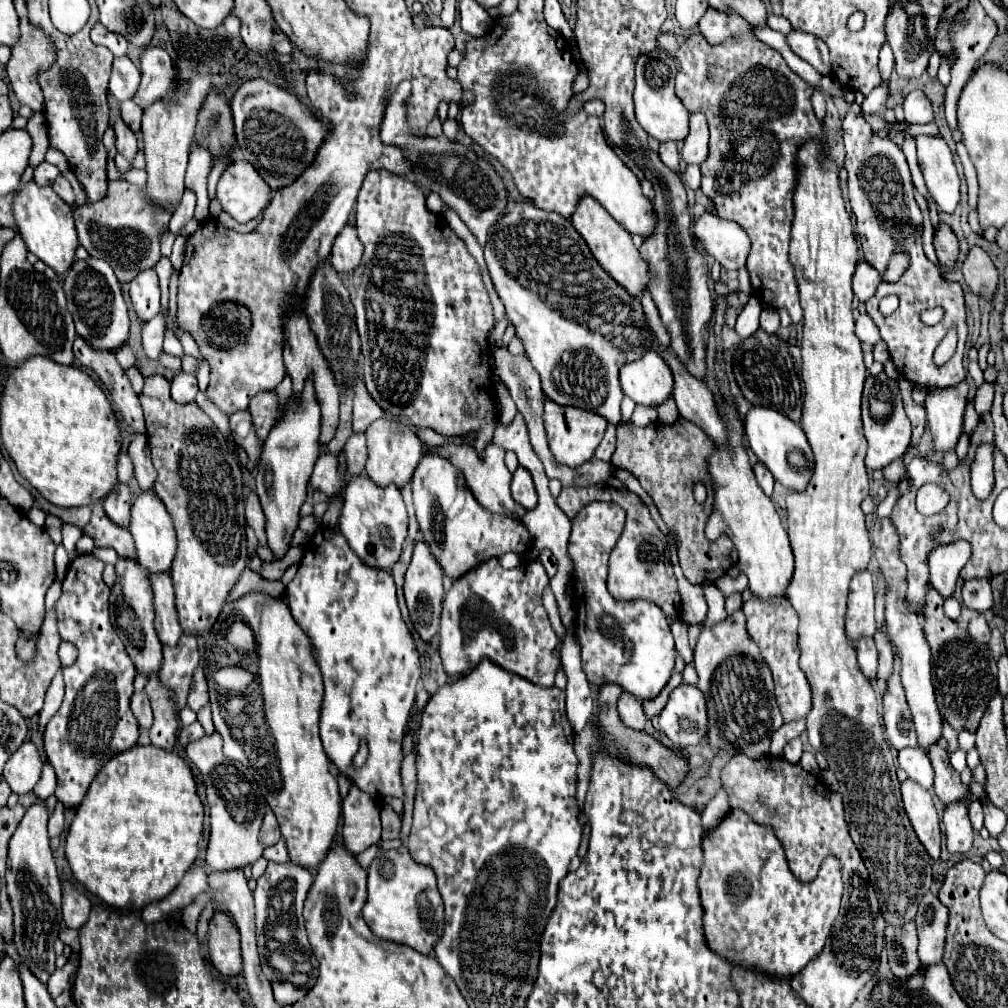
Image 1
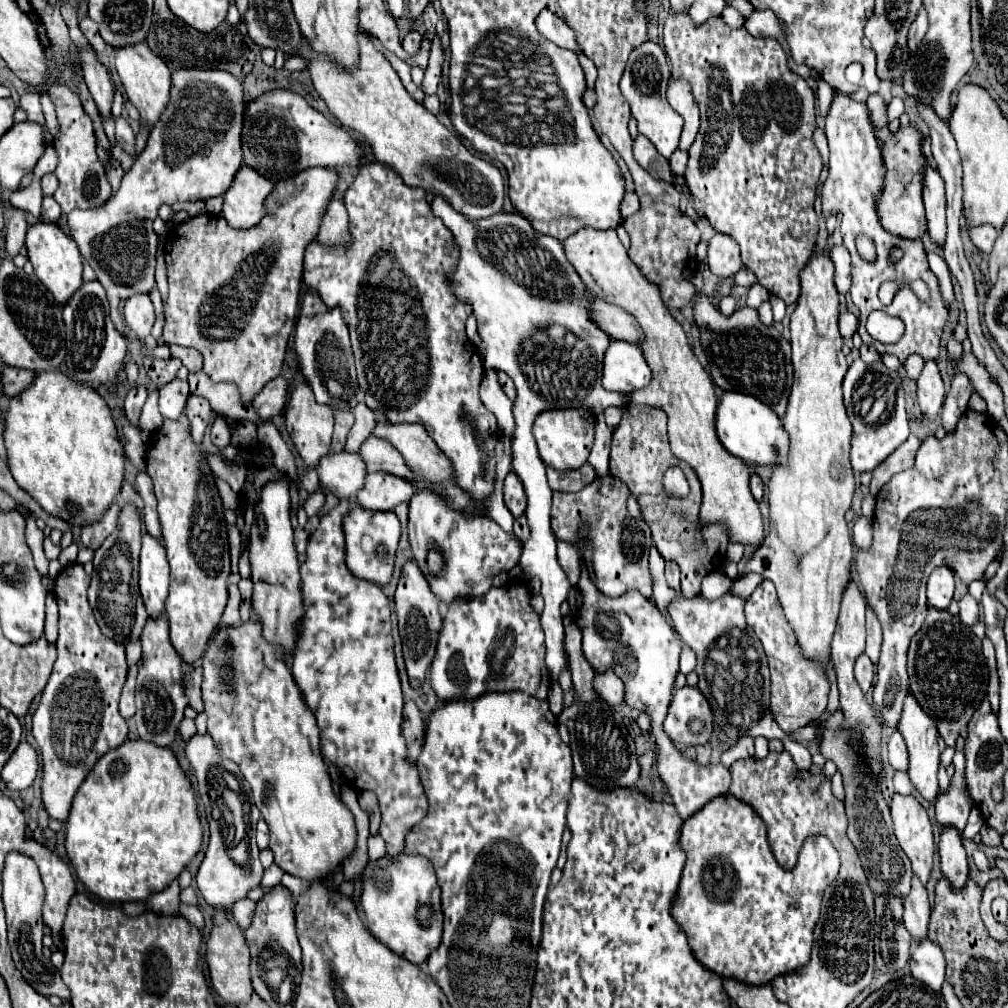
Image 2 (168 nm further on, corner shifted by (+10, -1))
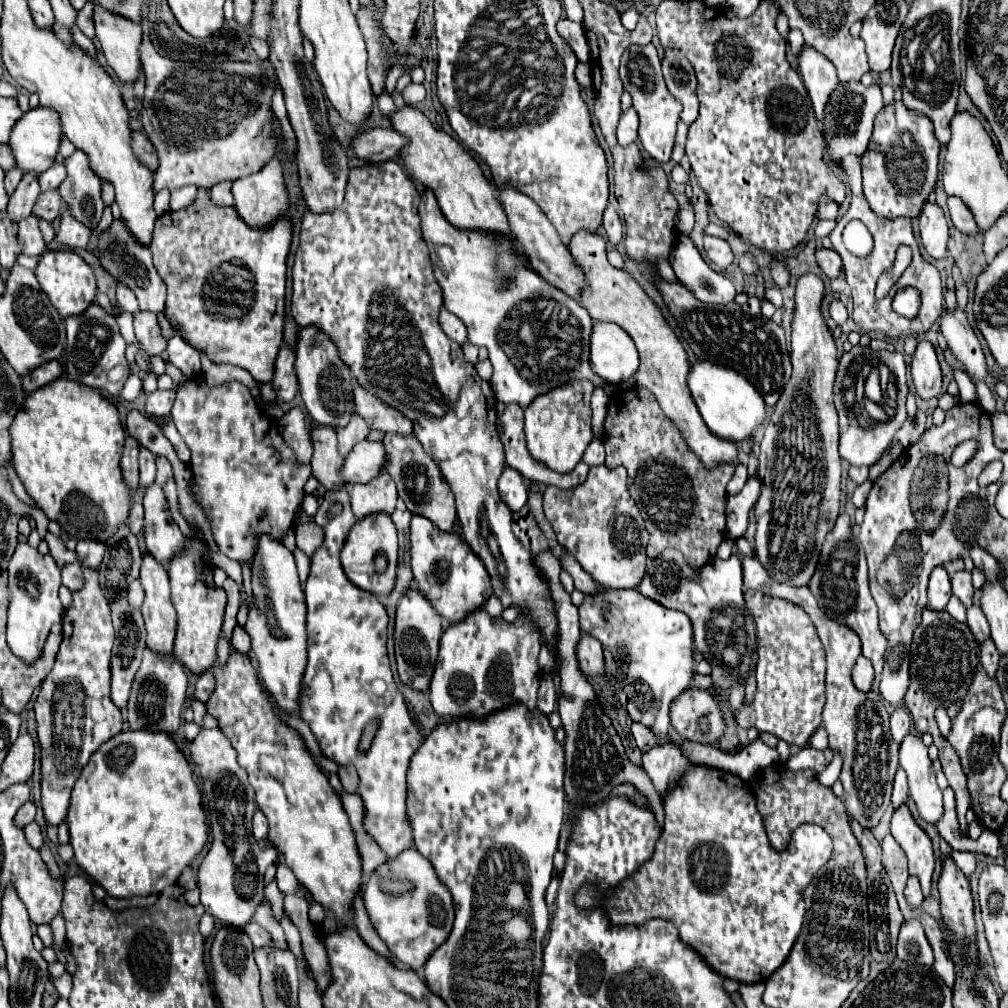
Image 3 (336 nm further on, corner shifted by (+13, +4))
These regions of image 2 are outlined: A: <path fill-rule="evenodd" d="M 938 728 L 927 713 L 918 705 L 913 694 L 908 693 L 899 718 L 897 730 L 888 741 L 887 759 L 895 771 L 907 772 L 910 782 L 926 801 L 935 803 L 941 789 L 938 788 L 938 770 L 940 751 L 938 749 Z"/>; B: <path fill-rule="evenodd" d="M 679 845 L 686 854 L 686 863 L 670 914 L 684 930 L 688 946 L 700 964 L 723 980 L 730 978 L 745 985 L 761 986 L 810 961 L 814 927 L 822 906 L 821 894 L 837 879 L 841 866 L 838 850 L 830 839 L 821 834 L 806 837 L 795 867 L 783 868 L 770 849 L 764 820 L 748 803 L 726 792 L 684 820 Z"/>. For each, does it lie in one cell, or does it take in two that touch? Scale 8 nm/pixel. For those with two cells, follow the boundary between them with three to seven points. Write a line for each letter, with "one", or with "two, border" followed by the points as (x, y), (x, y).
A: two, border (896, 730), (905, 742), (908, 754), (907, 771)
B: one

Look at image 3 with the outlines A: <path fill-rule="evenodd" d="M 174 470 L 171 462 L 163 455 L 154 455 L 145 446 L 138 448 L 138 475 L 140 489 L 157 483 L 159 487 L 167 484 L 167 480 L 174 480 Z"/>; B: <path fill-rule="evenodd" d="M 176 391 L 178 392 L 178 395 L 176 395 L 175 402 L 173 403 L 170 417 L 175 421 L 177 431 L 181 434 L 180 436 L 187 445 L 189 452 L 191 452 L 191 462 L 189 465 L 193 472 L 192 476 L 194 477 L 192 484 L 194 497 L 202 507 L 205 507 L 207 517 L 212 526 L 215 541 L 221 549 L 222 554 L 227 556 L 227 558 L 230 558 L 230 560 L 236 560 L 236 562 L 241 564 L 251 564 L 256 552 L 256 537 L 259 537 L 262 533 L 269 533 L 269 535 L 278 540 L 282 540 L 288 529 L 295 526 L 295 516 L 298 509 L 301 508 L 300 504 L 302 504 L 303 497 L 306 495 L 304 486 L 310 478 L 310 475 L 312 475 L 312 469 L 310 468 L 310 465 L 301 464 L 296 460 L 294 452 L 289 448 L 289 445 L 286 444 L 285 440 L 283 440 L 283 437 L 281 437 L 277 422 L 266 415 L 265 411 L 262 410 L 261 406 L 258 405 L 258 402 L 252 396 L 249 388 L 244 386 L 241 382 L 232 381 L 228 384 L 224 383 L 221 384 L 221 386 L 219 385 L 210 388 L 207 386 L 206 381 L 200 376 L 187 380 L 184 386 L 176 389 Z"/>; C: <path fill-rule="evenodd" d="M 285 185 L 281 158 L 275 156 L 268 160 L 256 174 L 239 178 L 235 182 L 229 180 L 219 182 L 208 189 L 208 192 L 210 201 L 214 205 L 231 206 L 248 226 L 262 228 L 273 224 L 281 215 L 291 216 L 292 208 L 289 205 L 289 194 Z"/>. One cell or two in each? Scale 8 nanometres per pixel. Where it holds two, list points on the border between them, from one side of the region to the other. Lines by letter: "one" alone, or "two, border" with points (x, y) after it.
A: two, border (155, 455), (155, 469), (155, 482)
B: one
C: two, border (232, 182), (230, 191), (234, 209)

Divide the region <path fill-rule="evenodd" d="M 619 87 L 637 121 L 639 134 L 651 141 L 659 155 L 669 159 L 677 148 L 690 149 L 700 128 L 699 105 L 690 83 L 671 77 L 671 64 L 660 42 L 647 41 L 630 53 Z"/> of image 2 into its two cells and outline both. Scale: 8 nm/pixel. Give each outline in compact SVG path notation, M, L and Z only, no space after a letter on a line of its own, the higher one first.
M647 41L630 53L619 87L630 105L631 116L637 121L639 134L646 136L655 150L665 159L679 148L683 119L672 109L667 98L667 84L671 79L671 64L660 42Z
M675 77L668 81L667 98L672 109L682 116L683 130L679 148L687 151L694 143L700 128L699 105L696 103L690 83Z

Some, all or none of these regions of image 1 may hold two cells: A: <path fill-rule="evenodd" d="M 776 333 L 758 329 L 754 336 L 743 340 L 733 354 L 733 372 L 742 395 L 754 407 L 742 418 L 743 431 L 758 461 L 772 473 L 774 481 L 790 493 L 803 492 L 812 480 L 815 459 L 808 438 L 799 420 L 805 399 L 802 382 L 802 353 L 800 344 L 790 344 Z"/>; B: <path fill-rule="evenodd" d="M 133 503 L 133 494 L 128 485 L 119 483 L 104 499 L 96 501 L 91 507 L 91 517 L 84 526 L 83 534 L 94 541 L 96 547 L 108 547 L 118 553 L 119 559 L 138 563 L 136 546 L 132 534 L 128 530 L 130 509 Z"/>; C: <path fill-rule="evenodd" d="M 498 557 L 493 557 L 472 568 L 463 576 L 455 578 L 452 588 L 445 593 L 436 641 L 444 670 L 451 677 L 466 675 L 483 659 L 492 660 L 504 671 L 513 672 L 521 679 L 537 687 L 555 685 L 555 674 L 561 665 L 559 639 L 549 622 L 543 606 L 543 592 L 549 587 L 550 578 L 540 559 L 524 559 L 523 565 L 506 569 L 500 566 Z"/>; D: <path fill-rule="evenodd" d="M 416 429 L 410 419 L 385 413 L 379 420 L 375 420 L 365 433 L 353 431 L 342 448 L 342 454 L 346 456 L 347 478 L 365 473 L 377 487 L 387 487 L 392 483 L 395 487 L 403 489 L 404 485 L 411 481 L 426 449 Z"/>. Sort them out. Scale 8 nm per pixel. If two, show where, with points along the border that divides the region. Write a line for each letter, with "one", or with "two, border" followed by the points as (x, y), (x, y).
A: two, border (754, 406), (770, 407), (798, 423)
B: two, border (103, 499), (102, 505), (107, 516), (113, 522), (126, 527)
C: one
D: two, border (365, 433), (367, 449), (364, 465), (365, 472)

